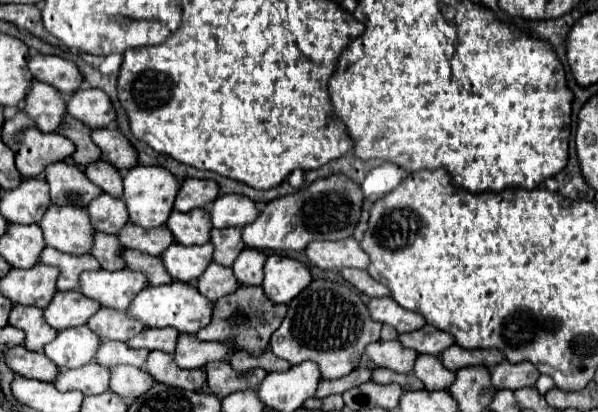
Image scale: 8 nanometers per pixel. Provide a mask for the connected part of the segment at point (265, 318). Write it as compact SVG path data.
M241 285L235 293L221 297L215 301L215 311L211 323L197 333L201 341L233 341L235 351L245 349L253 355L261 355L269 347L271 335L279 329L283 317L287 313L287 305L271 303L261 287Z

